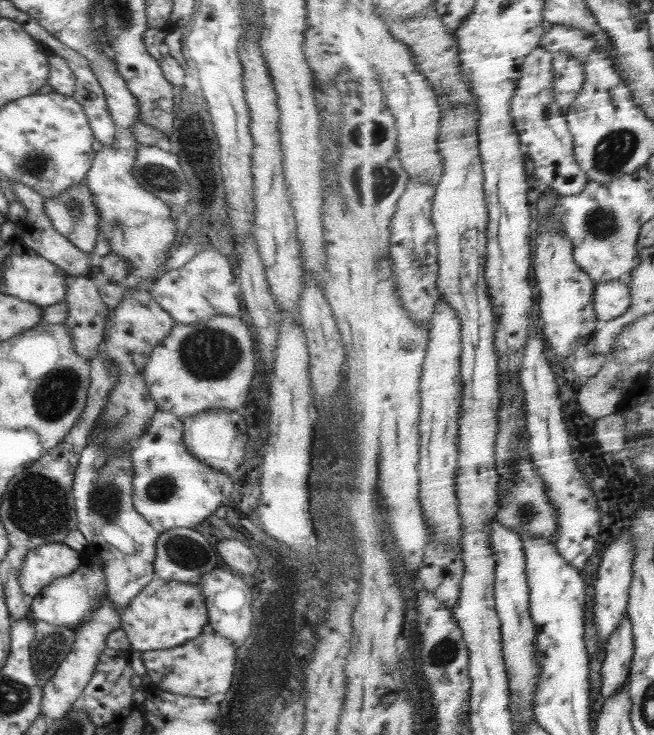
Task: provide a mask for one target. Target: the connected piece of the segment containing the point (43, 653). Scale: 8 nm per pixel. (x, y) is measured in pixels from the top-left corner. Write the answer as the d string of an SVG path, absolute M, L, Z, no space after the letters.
M35 620L36 629L31 642L32 668L40 680L54 676L75 641L75 632L65 626Z

